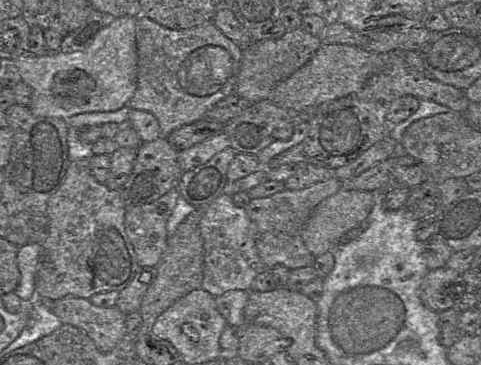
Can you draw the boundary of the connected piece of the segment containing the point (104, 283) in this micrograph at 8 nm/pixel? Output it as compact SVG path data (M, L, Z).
M89 159L71 161L63 183L48 201L49 234L40 244L35 277L36 297L54 301L68 296L89 299L94 294L120 292L127 287L138 272L139 265L125 231L125 209L120 191L111 190L94 178Z

